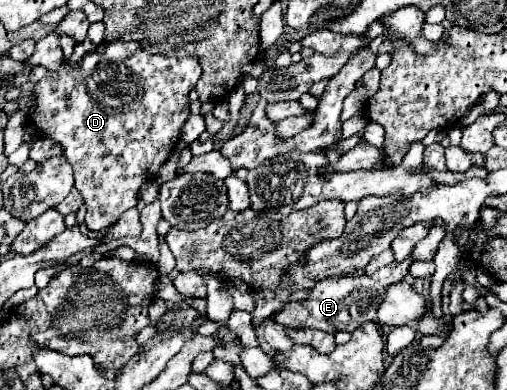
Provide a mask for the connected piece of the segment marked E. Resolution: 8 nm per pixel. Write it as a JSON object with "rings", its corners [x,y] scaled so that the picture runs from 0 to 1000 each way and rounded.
{"rings":[[[803,659],[799,669],[783,674],[775,669],[771,679],[748,690],[740,705],[724,710],[653,710],[653,715],[637,715],[629,726],[617,731],[617,741],[609,741],[609,762],[602,772],[570,772],[554,797],[546,797],[535,818],[542,818],[542,828],[554,828],[570,844],[629,844],[641,854],[665,854],[665,849],[688,849],[696,854],[708,833],[724,828],[724,823],[740,823],[740,797],[748,772],[755,767],[759,736],[771,726],[787,726],[799,705],[803,690],[811,679],[811,659]]]}

